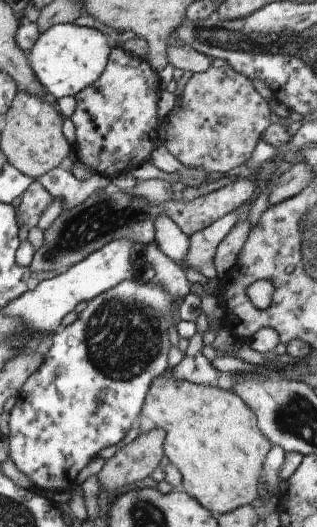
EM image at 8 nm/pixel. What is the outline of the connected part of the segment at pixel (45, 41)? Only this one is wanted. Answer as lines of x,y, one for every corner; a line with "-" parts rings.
56,24
38,36
34,46
27,53
28,75
48,90
52,100
78,94
94,84
104,72
108,54
110,54
110,38
104,32
78,24

